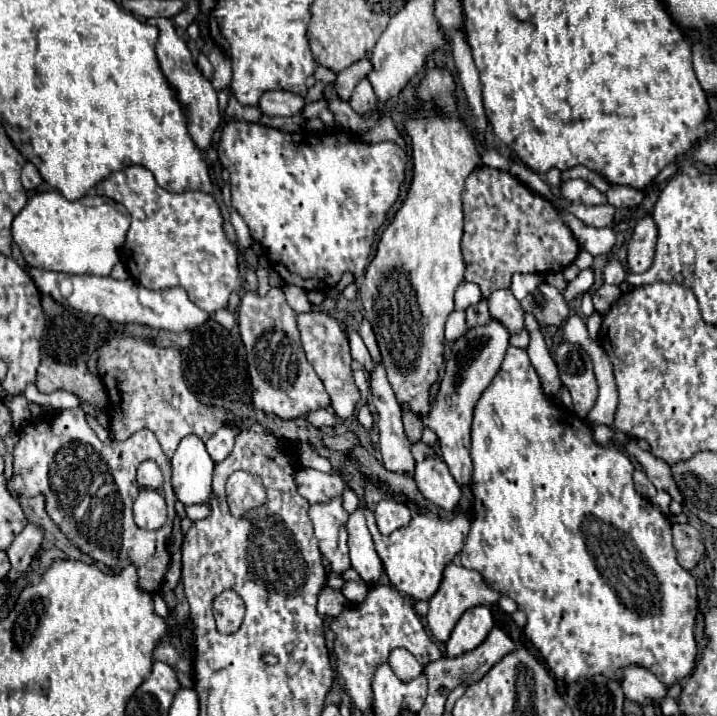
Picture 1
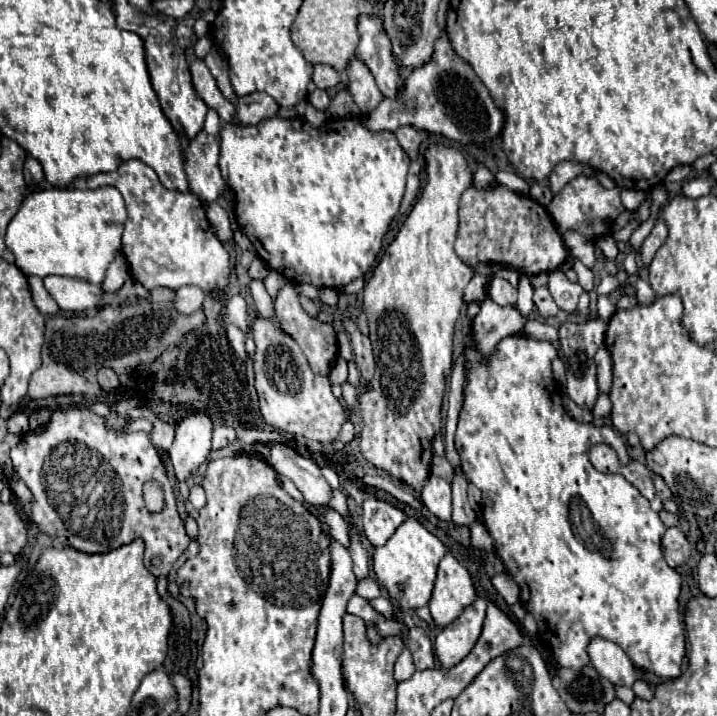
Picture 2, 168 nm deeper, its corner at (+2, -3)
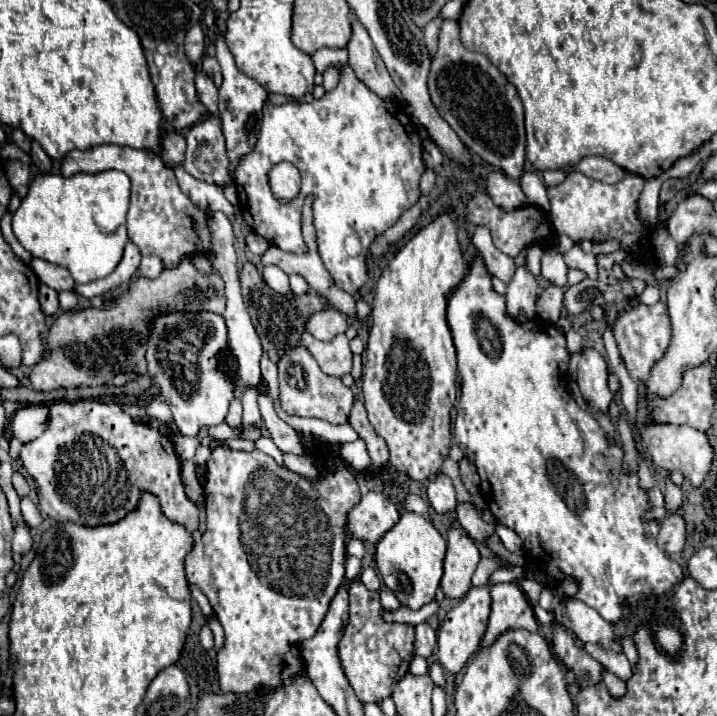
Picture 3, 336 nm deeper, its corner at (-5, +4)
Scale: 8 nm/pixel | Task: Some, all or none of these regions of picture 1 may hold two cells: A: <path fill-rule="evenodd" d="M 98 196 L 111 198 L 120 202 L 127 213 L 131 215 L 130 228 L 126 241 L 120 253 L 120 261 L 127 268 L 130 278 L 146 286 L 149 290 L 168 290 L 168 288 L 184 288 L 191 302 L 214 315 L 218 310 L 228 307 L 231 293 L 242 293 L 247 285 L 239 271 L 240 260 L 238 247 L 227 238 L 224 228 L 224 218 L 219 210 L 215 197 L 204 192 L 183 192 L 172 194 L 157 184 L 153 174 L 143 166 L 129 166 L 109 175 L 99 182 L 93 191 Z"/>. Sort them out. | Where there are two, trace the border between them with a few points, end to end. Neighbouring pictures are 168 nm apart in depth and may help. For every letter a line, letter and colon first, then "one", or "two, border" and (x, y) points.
A: one

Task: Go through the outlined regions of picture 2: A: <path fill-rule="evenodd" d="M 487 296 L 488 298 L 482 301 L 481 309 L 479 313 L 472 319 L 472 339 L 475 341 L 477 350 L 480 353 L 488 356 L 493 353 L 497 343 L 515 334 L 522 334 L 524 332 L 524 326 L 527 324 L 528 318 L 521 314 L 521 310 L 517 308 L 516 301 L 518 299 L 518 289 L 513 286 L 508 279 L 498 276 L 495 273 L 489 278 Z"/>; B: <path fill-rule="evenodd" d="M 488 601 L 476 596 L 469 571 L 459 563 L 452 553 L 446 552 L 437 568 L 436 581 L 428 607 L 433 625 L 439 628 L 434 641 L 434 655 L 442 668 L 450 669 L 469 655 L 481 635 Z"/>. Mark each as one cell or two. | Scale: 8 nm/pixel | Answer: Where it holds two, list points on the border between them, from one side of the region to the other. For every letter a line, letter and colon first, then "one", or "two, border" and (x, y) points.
A: two, border (488, 298), (502, 305), (515, 304)
B: two, border (476, 596), (455, 618), (439, 629)

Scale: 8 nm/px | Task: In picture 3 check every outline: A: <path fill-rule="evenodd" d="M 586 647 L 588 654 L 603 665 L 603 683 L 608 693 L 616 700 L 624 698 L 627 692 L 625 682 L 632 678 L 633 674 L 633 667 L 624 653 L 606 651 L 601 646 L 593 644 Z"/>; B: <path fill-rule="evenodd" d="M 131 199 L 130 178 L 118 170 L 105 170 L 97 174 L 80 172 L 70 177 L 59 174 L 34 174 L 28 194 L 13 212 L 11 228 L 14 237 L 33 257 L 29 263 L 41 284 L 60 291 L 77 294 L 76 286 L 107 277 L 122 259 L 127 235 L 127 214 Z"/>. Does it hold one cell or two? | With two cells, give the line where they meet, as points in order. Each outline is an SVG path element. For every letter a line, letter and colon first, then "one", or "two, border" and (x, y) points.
A: two, border (603, 669), (605, 668), (614, 673), (624, 683)
B: two, border (33, 257), (40, 256), (52, 263), (62, 265), (77, 284)

